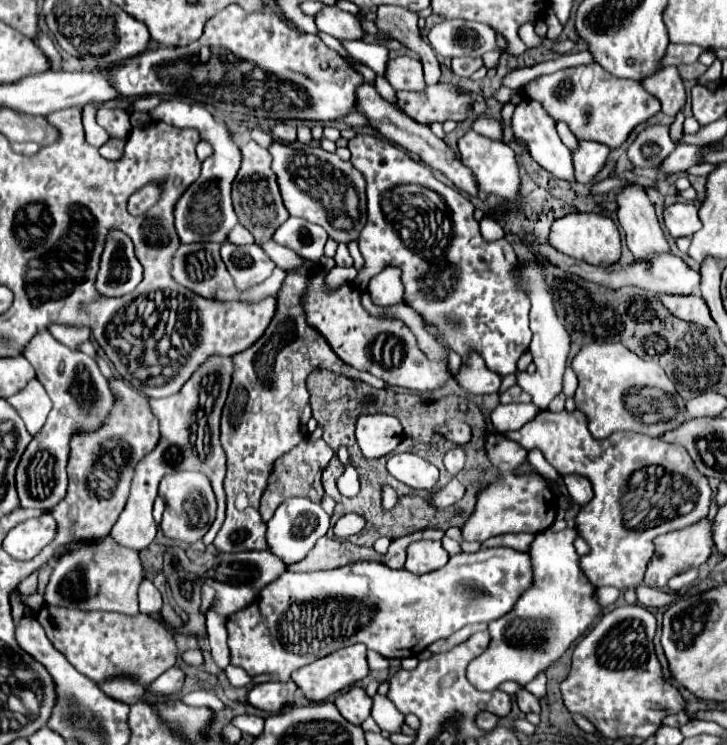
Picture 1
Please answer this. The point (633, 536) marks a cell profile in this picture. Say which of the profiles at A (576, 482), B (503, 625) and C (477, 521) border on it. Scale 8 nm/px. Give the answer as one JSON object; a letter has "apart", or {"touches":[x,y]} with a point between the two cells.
{"A":{"touches":[588,480]},"B":{"touches":[585,574]},"C":{"touches":[514,442]}}

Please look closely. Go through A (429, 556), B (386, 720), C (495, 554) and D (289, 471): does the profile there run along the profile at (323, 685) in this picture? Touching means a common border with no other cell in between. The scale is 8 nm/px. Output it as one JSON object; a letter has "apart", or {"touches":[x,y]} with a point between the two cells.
{"A":"apart","B":"apart","C":{"touches":[326,655]},"D":"apart"}

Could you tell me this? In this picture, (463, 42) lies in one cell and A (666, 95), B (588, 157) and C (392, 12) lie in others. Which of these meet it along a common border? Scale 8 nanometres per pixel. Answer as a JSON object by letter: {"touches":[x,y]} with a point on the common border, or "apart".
{"A":"apart","B":"apart","C":{"touches":[433,49]}}

